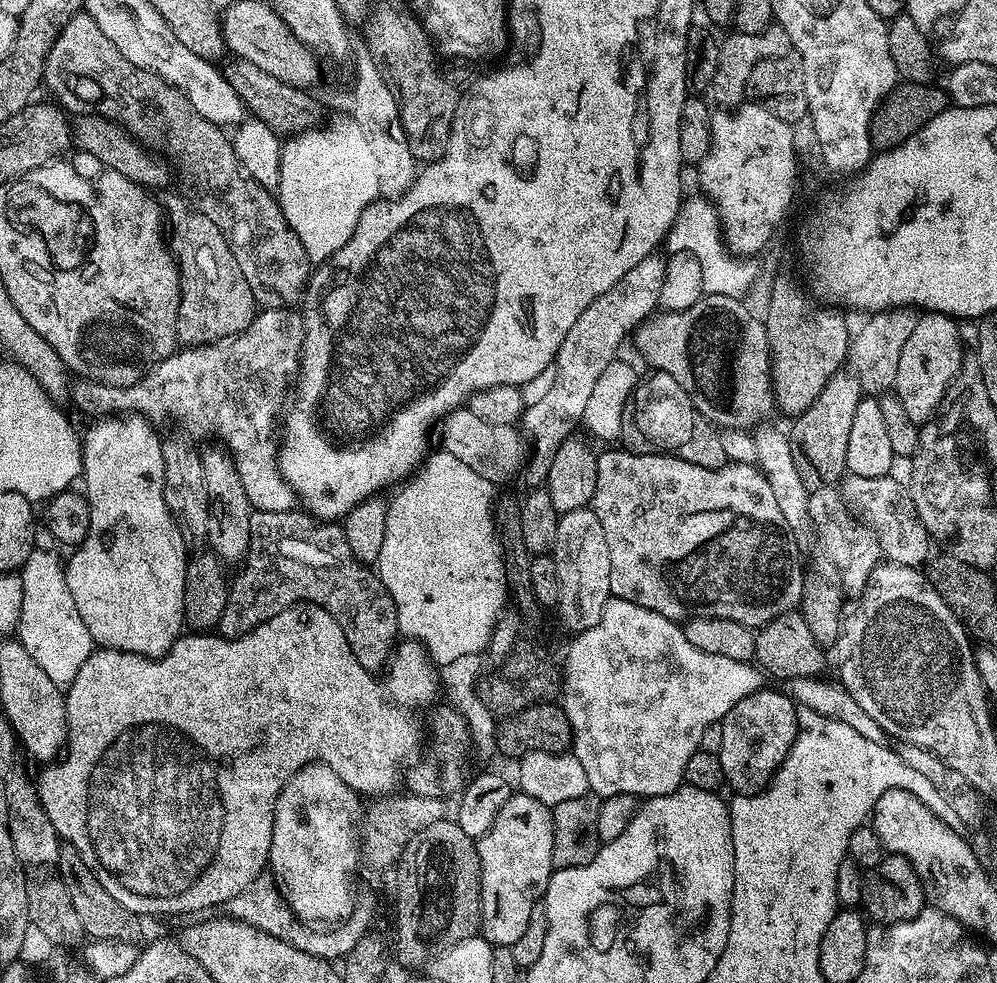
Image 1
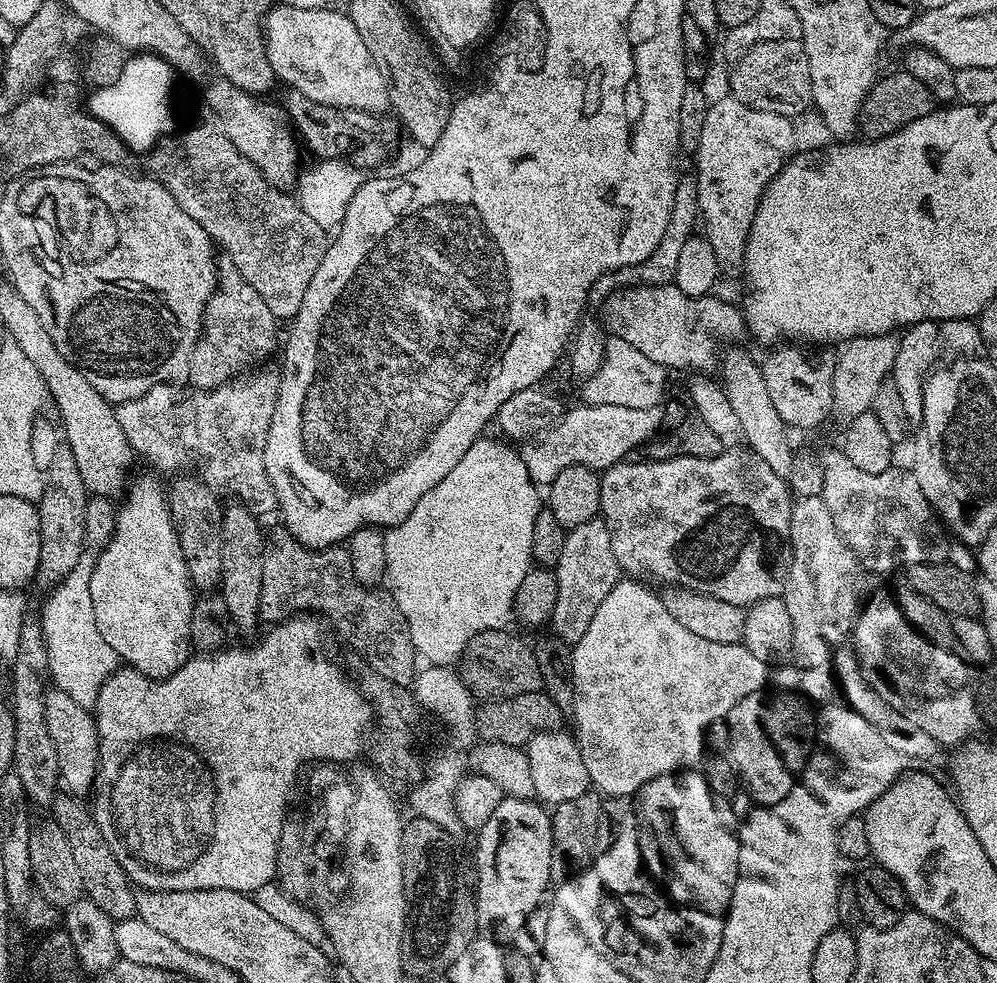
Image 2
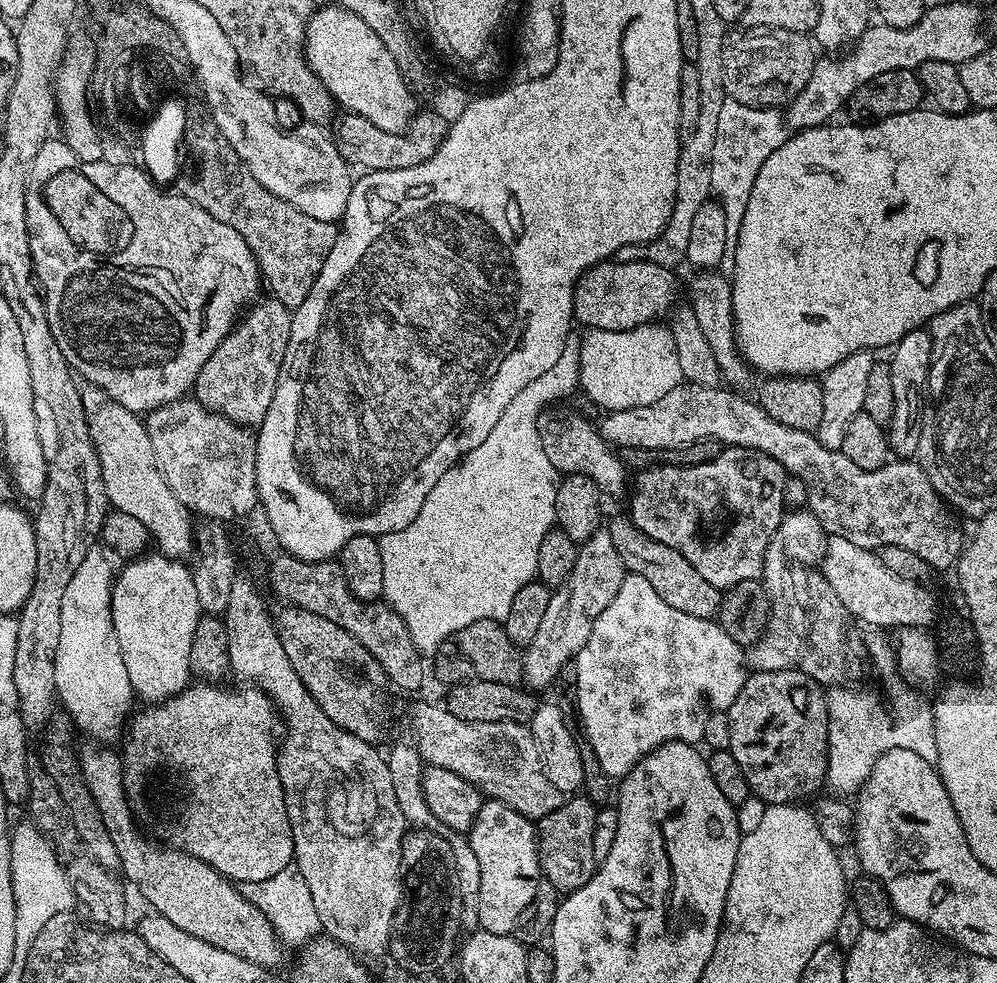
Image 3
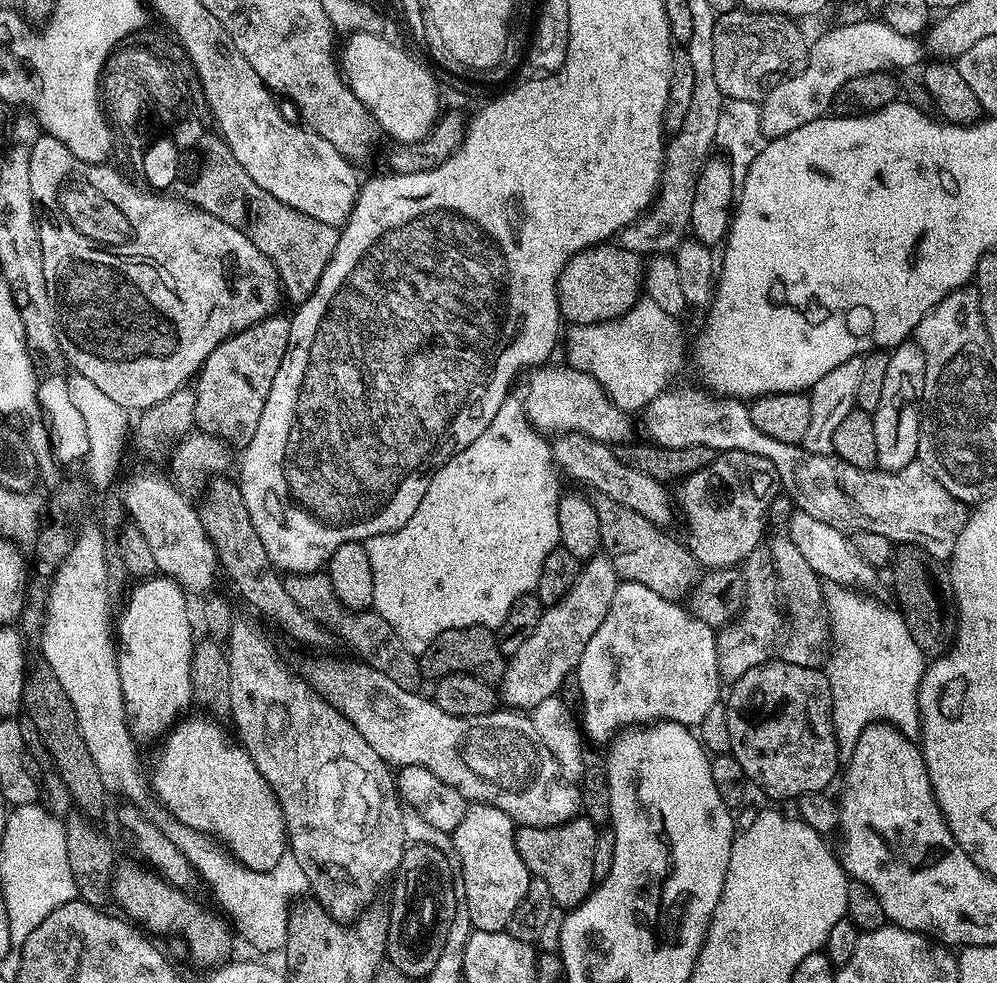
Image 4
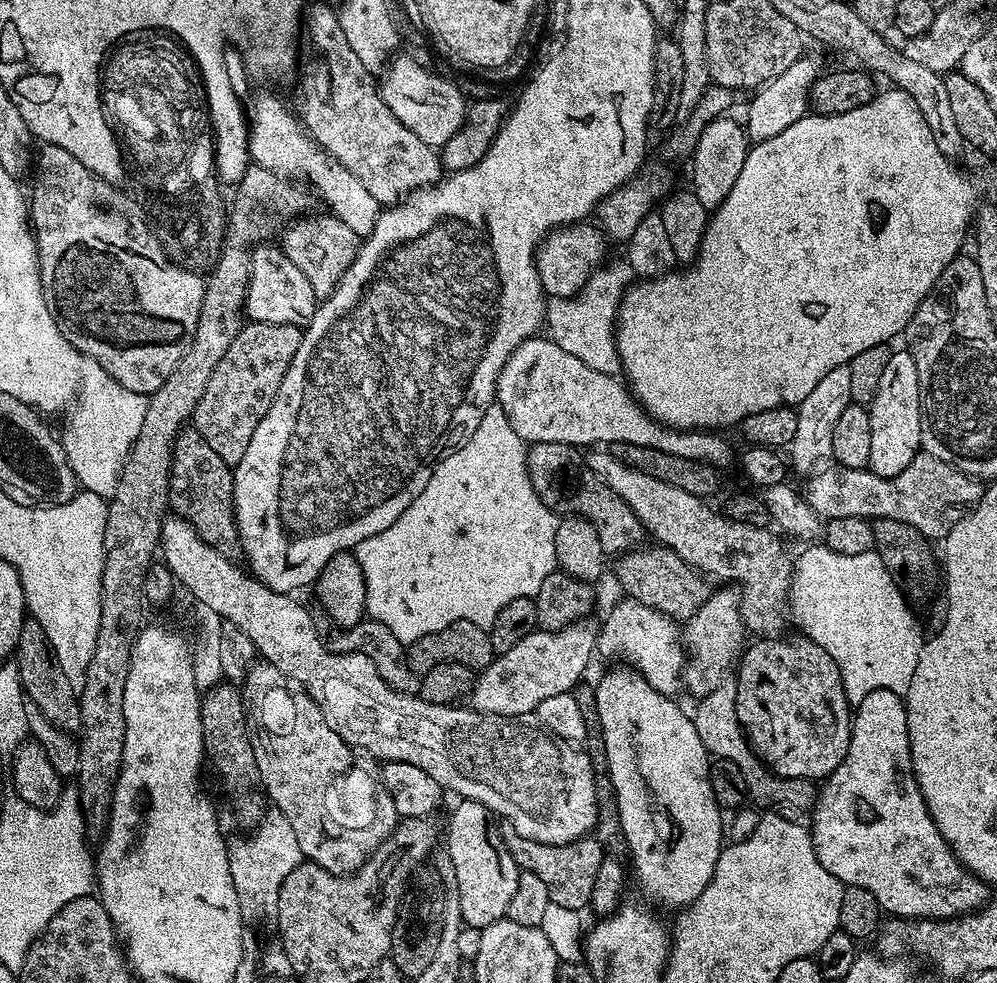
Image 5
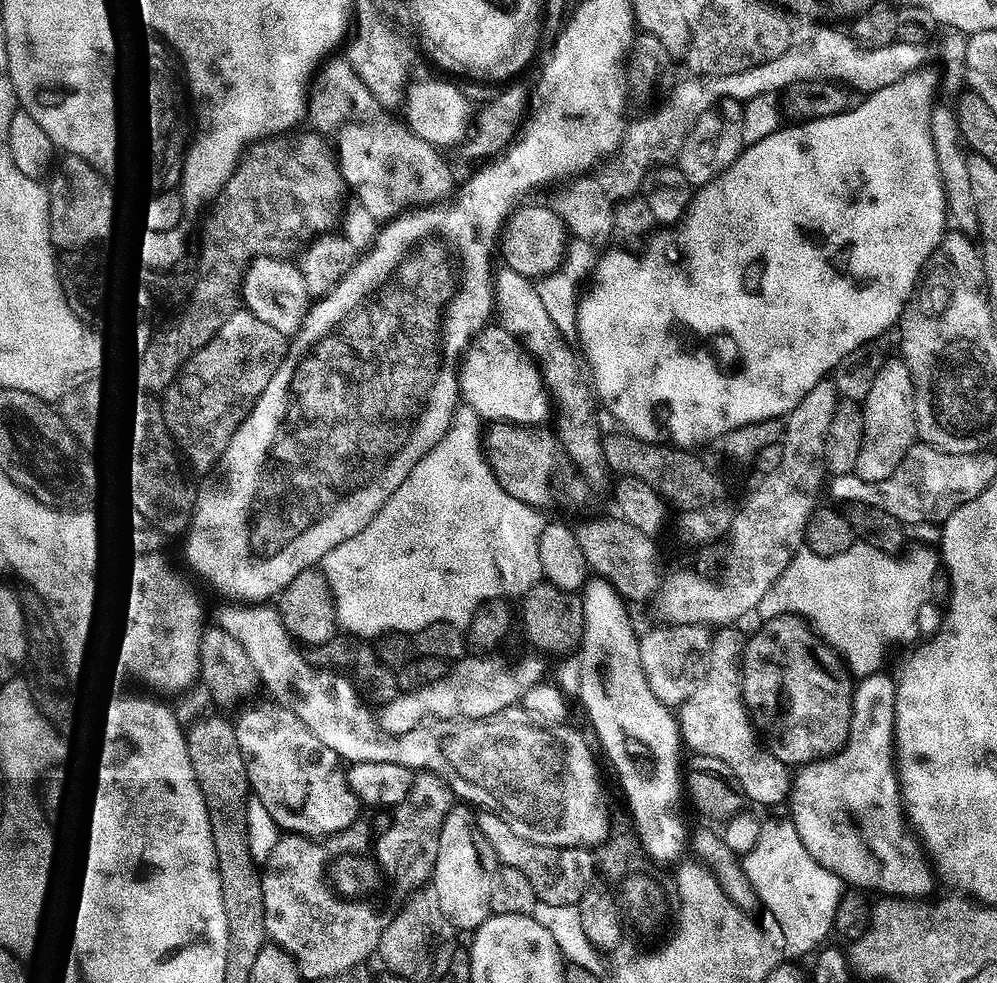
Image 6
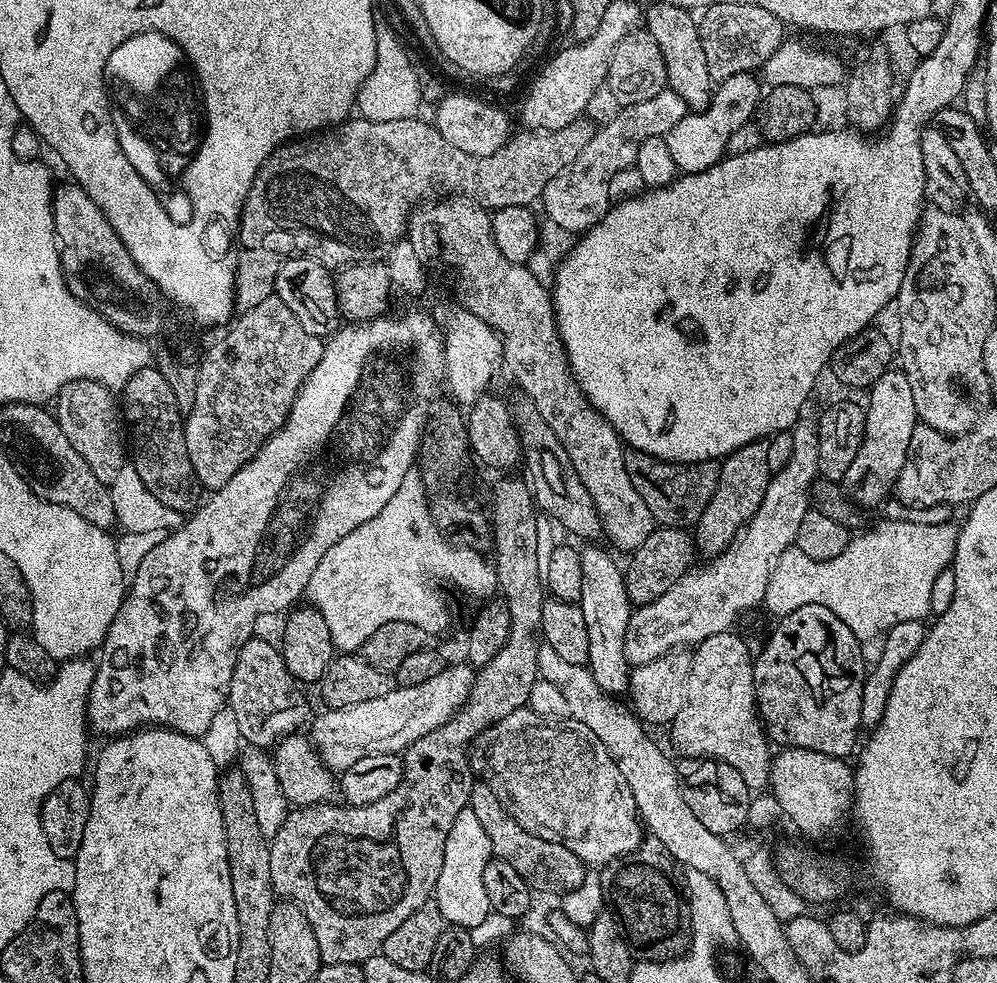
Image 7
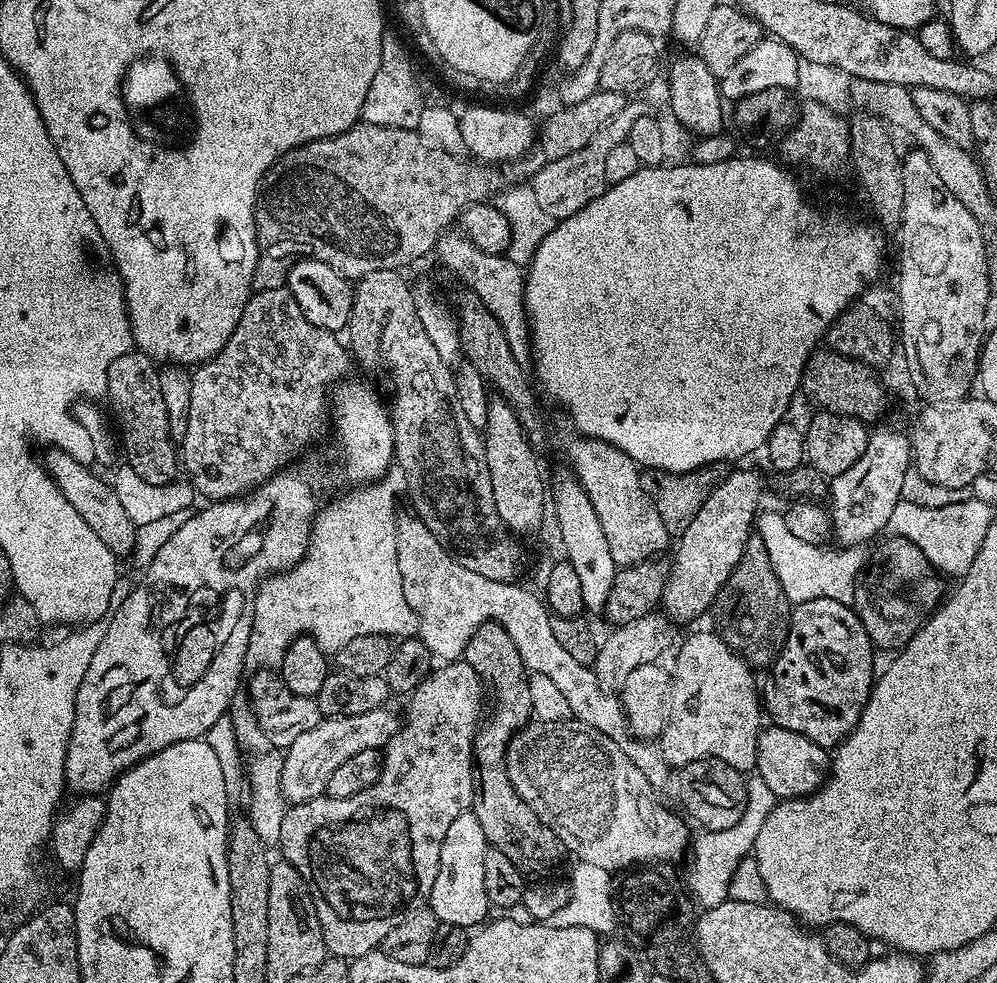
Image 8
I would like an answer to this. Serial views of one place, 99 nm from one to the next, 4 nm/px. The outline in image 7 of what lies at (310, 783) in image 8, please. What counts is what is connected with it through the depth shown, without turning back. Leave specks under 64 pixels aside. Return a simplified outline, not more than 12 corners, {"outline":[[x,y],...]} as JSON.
{"outline":[[474,672],[328,708],[310,739],[334,774],[400,754],[468,701]]}

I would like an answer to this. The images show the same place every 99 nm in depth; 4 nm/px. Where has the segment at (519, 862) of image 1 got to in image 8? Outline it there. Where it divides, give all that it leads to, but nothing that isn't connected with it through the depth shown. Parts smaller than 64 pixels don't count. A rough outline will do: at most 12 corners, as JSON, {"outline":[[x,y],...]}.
{"outline":[[472,811],[442,838],[430,897],[439,923],[489,919],[489,846]]}

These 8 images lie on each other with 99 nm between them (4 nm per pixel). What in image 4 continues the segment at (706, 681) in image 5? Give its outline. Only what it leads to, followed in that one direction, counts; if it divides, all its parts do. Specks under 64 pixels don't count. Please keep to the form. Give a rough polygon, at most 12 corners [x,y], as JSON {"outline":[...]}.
{"outline":[[764,546],[748,555],[744,610],[716,632],[721,681],[773,655],[778,577]]}

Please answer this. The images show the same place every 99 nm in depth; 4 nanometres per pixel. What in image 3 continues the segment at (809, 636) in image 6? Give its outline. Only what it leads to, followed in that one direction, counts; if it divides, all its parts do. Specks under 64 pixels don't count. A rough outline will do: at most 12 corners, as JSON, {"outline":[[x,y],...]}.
{"outline":[[756,670],[726,710],[748,791],[794,804],[828,775],[828,697]]}

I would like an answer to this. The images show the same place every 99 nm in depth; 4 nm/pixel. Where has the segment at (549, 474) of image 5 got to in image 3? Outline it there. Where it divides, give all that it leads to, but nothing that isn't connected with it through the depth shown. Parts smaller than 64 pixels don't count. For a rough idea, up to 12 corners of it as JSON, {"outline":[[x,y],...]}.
{"outline":[[627,515],[606,531],[631,575],[654,594],[711,620],[721,589],[710,586],[682,554],[654,542]]}

